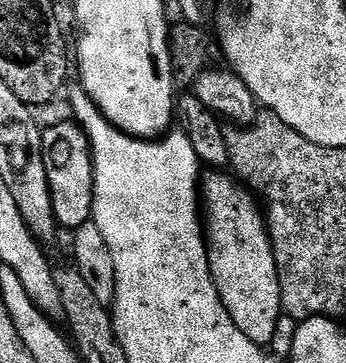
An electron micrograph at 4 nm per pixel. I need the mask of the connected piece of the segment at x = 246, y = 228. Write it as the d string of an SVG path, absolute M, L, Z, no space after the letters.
M213 170L204 177L199 188L199 196L203 201L203 235L209 249L209 269L213 275L215 286L219 290L219 298L231 314L231 322L251 338L251 342L267 346L275 334L275 326L279 326L279 318L283 314L281 307L281 287L279 274L275 266L273 243L269 237L267 216L259 203L258 197L244 183L238 182L232 175L224 176L221 170Z

